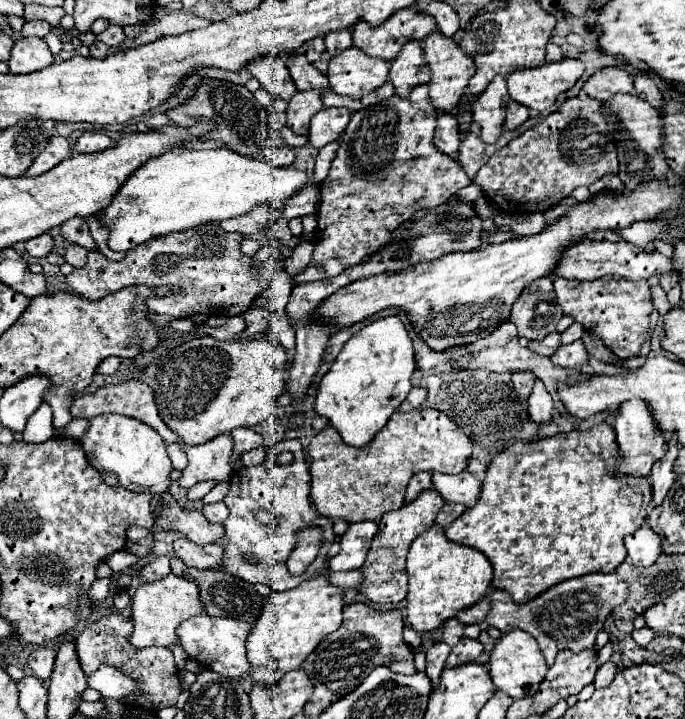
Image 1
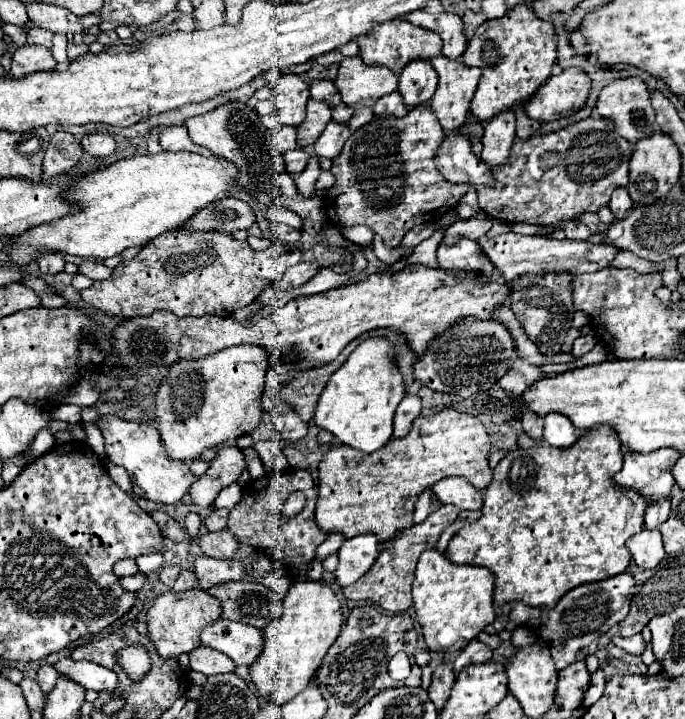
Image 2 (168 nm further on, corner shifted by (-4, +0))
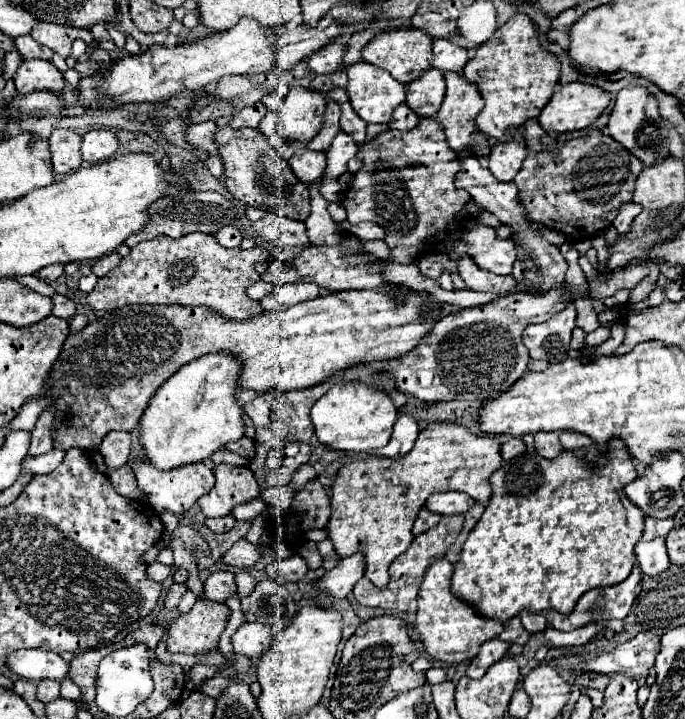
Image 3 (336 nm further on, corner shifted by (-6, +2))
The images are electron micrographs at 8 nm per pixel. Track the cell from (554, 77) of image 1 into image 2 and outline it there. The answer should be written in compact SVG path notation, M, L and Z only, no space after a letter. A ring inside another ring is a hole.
M568 68L564 70L560 76L552 76L524 106L526 114L538 122L552 122L552 120L560 120L566 116L576 114L578 110L584 108L588 94L592 88L592 80L586 72L582 72L580 68Z

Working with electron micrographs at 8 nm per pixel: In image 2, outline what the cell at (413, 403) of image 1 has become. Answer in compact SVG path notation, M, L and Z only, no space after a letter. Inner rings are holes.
M406 394L394 416L394 436L392 438L408 436L408 430L412 428L412 422L418 416L420 416L420 398Z

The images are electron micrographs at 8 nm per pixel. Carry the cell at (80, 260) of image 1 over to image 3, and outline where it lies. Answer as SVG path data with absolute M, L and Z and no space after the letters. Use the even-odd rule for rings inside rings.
M112 252L112 254L108 254L108 256L102 256L102 258L92 266L92 272L94 272L98 278L102 278L102 276L106 276L112 268L116 268L118 262L120 262L120 256L118 256L116 252Z

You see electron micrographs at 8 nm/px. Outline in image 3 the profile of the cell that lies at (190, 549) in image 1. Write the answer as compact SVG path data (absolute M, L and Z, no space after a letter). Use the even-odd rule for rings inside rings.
M218 570L210 574L204 582L204 598L208 600L224 602L234 592L236 592L236 582L234 582L234 572L230 570Z

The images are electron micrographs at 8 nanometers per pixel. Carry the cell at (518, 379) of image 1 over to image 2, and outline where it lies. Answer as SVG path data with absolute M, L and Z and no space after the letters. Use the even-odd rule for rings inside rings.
M524 412L524 414L522 414L522 428L524 428L524 432L526 432L530 438L534 438L534 440L542 440L544 422L542 422L542 418L538 418L536 414Z

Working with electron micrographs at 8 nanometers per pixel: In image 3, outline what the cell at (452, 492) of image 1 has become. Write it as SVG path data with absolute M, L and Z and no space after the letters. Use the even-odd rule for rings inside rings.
M436 492L426 500L426 508L436 514L464 514L476 504L474 498L470 498L464 492Z

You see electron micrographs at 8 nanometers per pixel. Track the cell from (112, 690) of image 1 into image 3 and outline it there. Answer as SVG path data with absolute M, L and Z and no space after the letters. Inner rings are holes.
M22 650L14 652L8 660L8 666L24 678L30 680L42 680L50 678L54 682L62 682L68 678L68 662L54 652L44 652L44 650Z

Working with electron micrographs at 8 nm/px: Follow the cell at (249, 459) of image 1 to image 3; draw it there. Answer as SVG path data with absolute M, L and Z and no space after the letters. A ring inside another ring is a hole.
M244 436L244 438L240 438L240 440L232 442L232 444L228 444L226 448L232 450L232 452L236 452L236 454L240 454L240 456L244 456L246 460L252 460L256 456L256 444L248 436Z

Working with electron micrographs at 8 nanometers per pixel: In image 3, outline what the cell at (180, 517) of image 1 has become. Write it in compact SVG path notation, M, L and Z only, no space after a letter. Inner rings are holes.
M242 538L222 556L222 562L228 566L234 566L234 568L248 568L248 566L256 564L260 558L262 558L260 548Z

